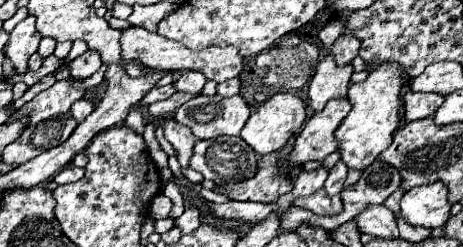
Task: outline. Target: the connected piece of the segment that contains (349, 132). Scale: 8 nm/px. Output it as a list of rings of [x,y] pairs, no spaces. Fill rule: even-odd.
[[[382,64],[374,68],[368,78],[360,84],[352,84],[348,90],[348,100],[352,104],[350,114],[342,120],[336,130],[336,142],[340,160],[350,170],[368,168],[386,146],[392,142],[392,134],[398,128],[400,112],[400,88],[402,88],[402,70],[396,64]]]

